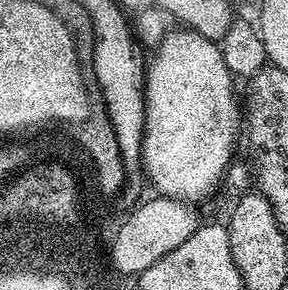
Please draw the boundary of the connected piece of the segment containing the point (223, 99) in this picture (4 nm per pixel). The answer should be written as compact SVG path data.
M184 27L178 28L176 31L169 32L163 39L162 43L152 54L151 60L148 62L145 70L145 134L143 135L143 163L145 164L145 176L148 184L153 185L158 194L162 197L170 197L172 201L183 201L186 203L198 203L204 197L209 197L217 189L221 177L226 176L227 170L230 168L229 160L233 157L233 144L237 141L237 128L242 128L243 113L237 110L237 97L233 94L233 84L235 78L230 73L227 63L223 63L223 55L218 42L210 41L209 38L193 32L192 29Z

